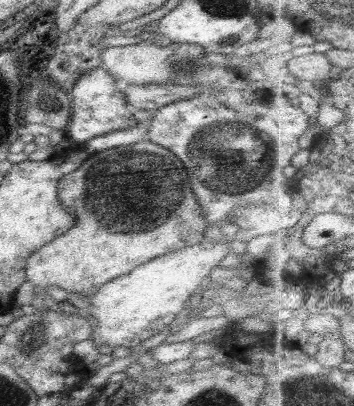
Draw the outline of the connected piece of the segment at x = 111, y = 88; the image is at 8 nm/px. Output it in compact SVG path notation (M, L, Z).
M103 66L93 69L93 73L89 71L89 73L81 75L75 81L70 95L72 97L72 112L65 131L67 137L71 138L72 144L83 144L95 137L126 130L139 124L133 118L134 110L127 103L122 86Z

